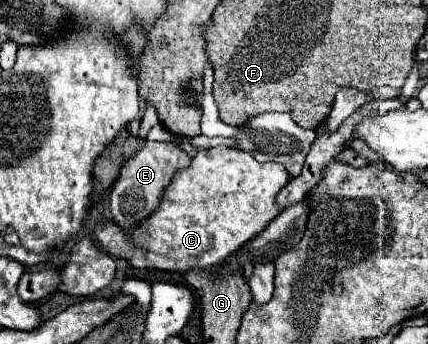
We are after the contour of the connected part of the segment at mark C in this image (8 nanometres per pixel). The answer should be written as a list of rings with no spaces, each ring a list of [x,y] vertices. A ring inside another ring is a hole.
[[[217,146],[209,150],[199,150],[191,160],[189,168],[175,174],[173,182],[163,194],[159,208],[137,226],[129,236],[115,222],[99,222],[95,226],[95,238],[99,246],[111,256],[119,256],[131,262],[135,268],[157,268],[167,272],[185,272],[211,268],[217,262],[225,260],[229,254],[235,254],[249,238],[259,234],[283,208],[275,202],[281,188],[291,182],[289,172],[277,162],[259,164],[249,152],[239,148]]]

